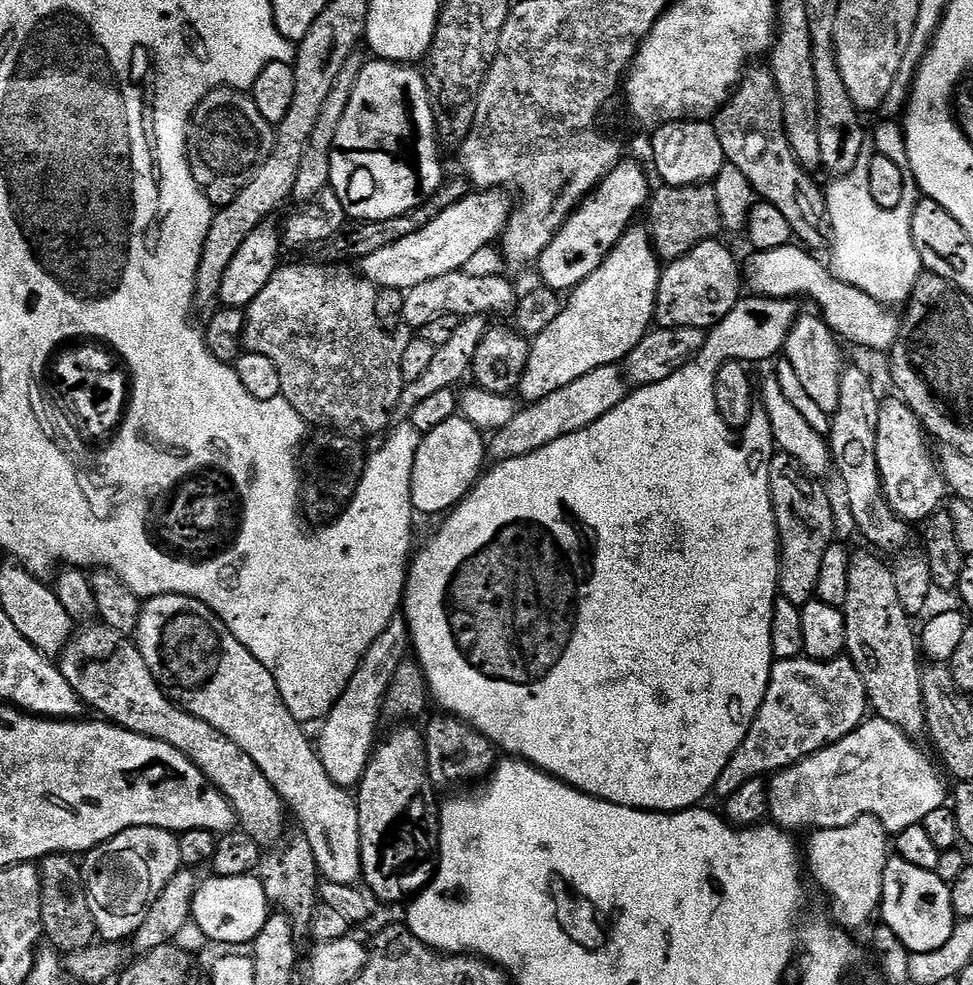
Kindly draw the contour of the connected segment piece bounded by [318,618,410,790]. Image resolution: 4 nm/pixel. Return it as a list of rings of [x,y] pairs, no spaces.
[[[393,618],[386,630],[374,638],[374,646],[366,650],[362,662],[358,662],[358,670],[354,670],[354,678],[346,686],[346,690],[338,698],[338,702],[328,711],[324,717],[320,728],[320,744],[318,740],[318,755],[326,774],[332,779],[333,783],[345,790],[352,790],[359,785],[360,779],[364,777],[364,771],[368,768],[368,762],[372,759],[374,745],[377,743],[376,722],[382,718],[382,701],[387,694],[387,688],[394,678],[394,672],[398,669],[410,652],[410,637],[408,625],[403,619]]]

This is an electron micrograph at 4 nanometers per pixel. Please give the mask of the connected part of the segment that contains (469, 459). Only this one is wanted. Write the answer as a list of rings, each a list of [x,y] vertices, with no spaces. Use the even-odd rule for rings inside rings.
[[[460,414],[423,433],[412,475],[412,507],[417,513],[439,517],[455,508],[471,492],[485,467],[486,440],[483,438],[482,432]]]

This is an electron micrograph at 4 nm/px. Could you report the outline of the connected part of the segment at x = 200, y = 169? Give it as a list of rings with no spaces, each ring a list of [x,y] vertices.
[[[216,88],[208,92],[206,98],[192,112],[192,121],[188,123],[188,165],[194,174],[194,182],[204,191],[208,201],[214,206],[228,204],[248,185],[250,178],[270,158],[270,150],[276,141],[273,125],[258,114],[258,106],[253,102],[251,95],[240,90],[230,88]]]

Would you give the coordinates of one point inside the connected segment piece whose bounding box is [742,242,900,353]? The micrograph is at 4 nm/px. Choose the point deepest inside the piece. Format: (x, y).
(790, 272)

